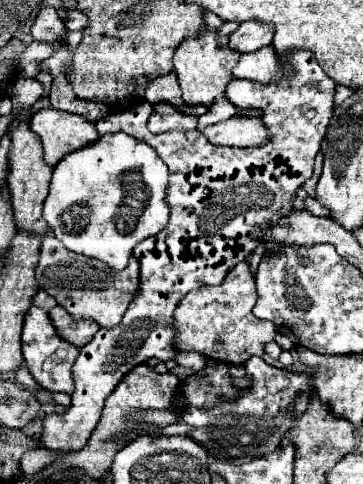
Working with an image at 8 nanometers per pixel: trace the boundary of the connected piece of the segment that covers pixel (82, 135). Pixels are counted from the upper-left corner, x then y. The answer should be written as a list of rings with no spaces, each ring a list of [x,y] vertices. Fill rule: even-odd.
[[[56,108],[38,110],[30,120],[32,130],[40,136],[44,144],[44,160],[56,166],[66,154],[90,146],[98,140],[94,124],[86,118]]]

